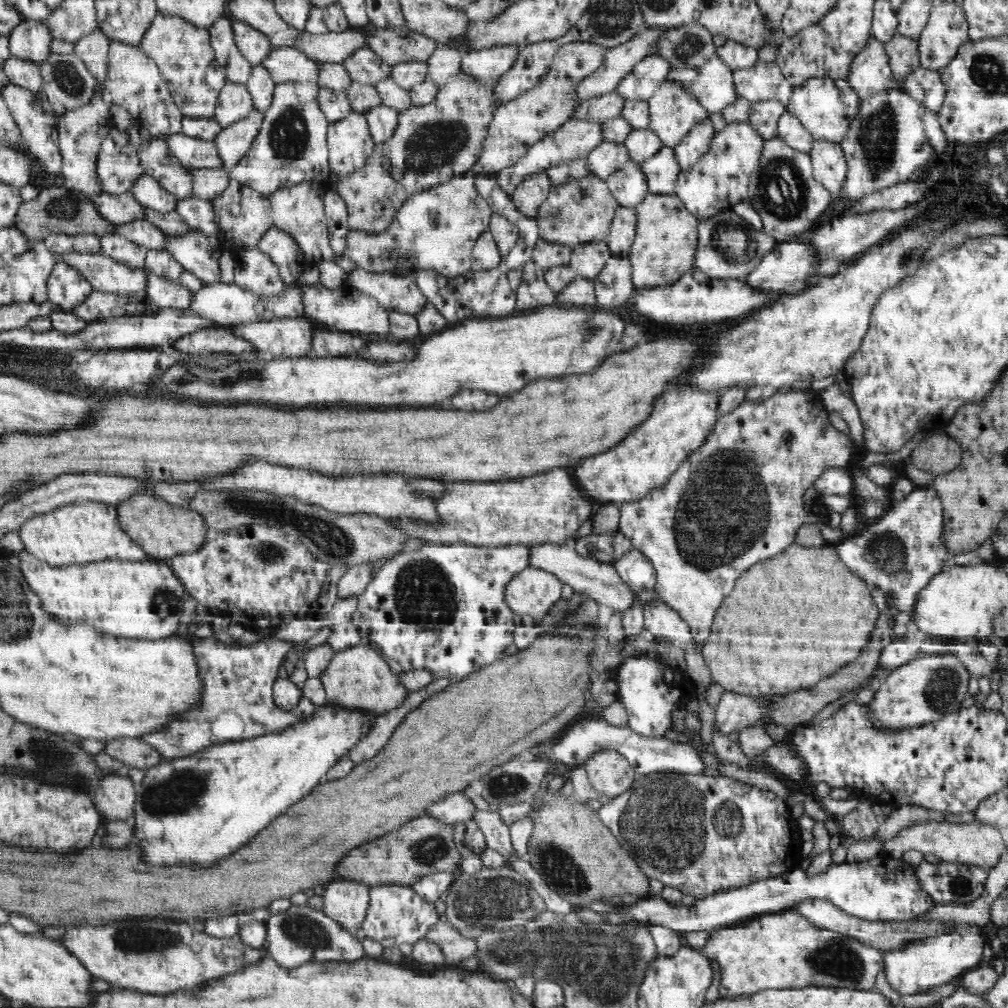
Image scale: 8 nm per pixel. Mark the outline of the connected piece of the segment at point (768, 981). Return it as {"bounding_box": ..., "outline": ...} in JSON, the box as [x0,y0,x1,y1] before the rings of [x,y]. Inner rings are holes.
{"bounding_box":[700,909,883,998],"outline":[[[795,909],[760,915],[745,923],[710,931],[708,942],[700,951],[720,968],[719,998],[804,986],[875,990],[876,975],[883,966],[878,948],[821,929]]]}

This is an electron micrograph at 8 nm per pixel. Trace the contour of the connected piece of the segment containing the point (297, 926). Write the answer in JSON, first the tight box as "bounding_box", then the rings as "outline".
{"bounding_box":[265,904,365,968],"outline":[[[290,904],[284,912],[274,912],[265,922],[269,956],[286,968],[298,968],[306,963],[352,962],[365,957],[358,936],[346,930],[310,904]]]}

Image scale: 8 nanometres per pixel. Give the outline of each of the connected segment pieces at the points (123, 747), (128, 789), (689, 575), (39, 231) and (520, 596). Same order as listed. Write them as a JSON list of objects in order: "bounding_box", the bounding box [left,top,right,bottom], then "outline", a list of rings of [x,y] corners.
[{"bounding_box":[103,739,163,770],"outline":[[[138,739],[103,740],[104,750],[112,758],[120,760],[128,769],[150,770],[163,760],[161,752]]]},{"bounding_box":[92,776,137,822],"outline":[[[128,776],[104,779],[101,787],[96,788],[95,791],[92,798],[100,815],[122,822],[132,820],[137,792],[134,789],[134,782]]]},{"bounding_box":[619,391,859,651],"outline":[[[795,391],[786,392],[786,394],[775,394],[769,396],[768,400],[760,401],[744,401],[738,405],[732,412],[721,415],[716,422],[716,427],[713,428],[713,434],[705,442],[705,446],[696,454],[689,456],[686,462],[682,463],[670,476],[670,480],[662,486],[650,491],[648,495],[637,501],[620,504],[619,532],[621,532],[630,542],[634,549],[639,550],[644,556],[649,558],[656,571],[655,588],[662,596],[662,600],[670,608],[678,611],[684,622],[688,623],[692,637],[694,637],[694,651],[700,651],[705,646],[705,640],[709,637],[715,612],[720,608],[720,602],[732,592],[734,582],[740,578],[742,572],[746,572],[752,564],[772,558],[788,546],[796,542],[796,532],[800,526],[804,524],[813,524],[816,522],[828,522],[828,510],[824,507],[817,506],[815,502],[806,504],[804,502],[804,494],[806,490],[814,485],[814,482],[822,472],[832,467],[847,469],[850,460],[852,460],[852,451],[859,449],[858,445],[843,433],[835,429],[828,421],[829,412],[822,404],[821,395],[818,392]]]},{"bounding_box":[14,188,117,241],"outline":[[[60,188],[60,192],[39,192],[35,200],[23,202],[19,212],[15,214],[14,228],[22,231],[26,238],[34,241],[44,241],[48,234],[64,232],[64,234],[78,234],[78,232],[93,232],[98,234],[113,234],[117,224],[104,222],[100,213],[96,211],[94,203],[88,201],[84,194],[77,194],[70,189]]]},{"bounding_box":[505,566,563,618],"outline":[[[529,566],[506,586],[505,603],[518,616],[541,618],[561,598],[563,585],[555,574]]]}]

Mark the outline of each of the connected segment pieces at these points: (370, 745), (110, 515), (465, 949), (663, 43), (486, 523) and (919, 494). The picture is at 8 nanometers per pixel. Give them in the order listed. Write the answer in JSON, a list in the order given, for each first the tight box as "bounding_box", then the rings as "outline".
[{"bounding_box":[348,691,422,765],"outline":[[[411,691],[406,694],[404,702],[400,706],[375,717],[374,726],[368,730],[368,734],[348,752],[348,756],[350,760],[354,761],[354,764],[357,765],[365,760],[370,760],[388,744],[388,740],[394,734],[395,728],[398,728],[398,725],[403,721],[403,718],[411,710],[422,704],[419,691]]]},{"bounding_box":[18,501,151,567],"outline":[[[80,501],[32,516],[19,527],[21,531],[18,534],[25,550],[54,567],[98,563],[108,559],[144,562],[151,558],[121,528],[115,505]]]},{"bounding_box":[424,921,476,964],"outline":[[[439,921],[426,933],[424,939],[438,945],[444,953],[445,961],[460,964],[464,959],[476,957],[476,939],[460,934],[450,923]]]},{"bounding_box":[657,24,716,68],"outline":[[[701,24],[670,28],[664,39],[659,41],[657,54],[670,62],[673,68],[698,68],[716,53],[712,37],[711,31]]]},{"bounding_box":[386,467,592,547],"outline":[[[562,467],[507,481],[454,482],[450,492],[436,500],[440,522],[427,526],[419,522],[386,520],[401,528],[410,538],[420,538],[428,544],[466,544],[480,547],[506,545],[566,544],[574,540],[582,522],[592,514],[592,500]]]},{"bounding_box":[836,487,956,619],"outline":[[[914,487],[910,496],[906,496],[902,502],[894,502],[892,508],[884,516],[878,517],[878,522],[866,524],[866,530],[862,530],[858,536],[852,536],[836,546],[836,552],[846,567],[850,568],[852,572],[856,572],[860,580],[864,578],[863,583],[868,582],[868,584],[878,586],[880,590],[892,594],[894,602],[890,602],[890,606],[898,612],[899,610],[906,612],[908,616],[912,616],[912,619],[916,614],[918,594],[929,586],[934,575],[940,574],[942,564],[946,564],[956,555],[948,547],[948,543],[946,543],[946,548],[942,546],[942,536],[940,536],[942,507],[944,505],[941,503],[941,497],[934,489]]]}]

